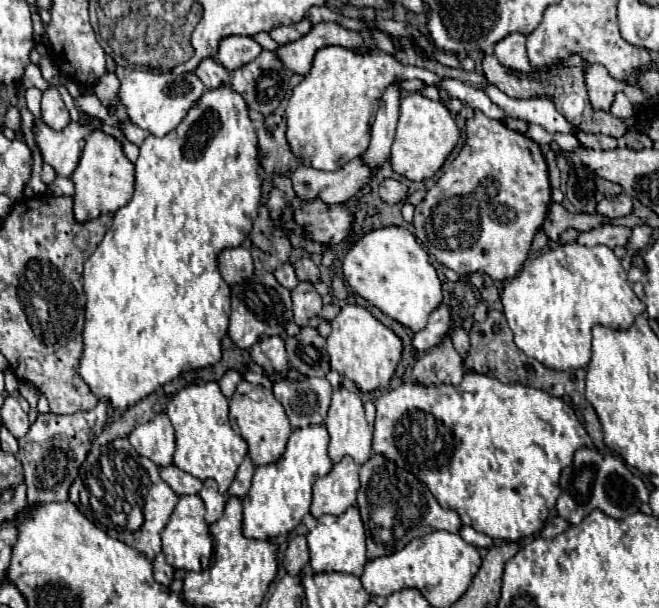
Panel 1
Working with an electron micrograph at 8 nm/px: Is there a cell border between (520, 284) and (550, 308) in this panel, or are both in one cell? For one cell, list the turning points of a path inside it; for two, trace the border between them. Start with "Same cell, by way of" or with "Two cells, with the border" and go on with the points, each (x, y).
Same cell, by way of (524, 290)

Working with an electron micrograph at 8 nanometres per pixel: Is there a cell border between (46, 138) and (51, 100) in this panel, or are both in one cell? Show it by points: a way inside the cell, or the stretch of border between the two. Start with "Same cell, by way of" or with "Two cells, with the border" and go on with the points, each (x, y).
Two cells, with the border (43, 91), (41, 97), (42, 120), (44, 120), (44, 122), (50, 128), (53, 128), (57, 131), (63, 130), (67, 125), (71, 123), (71, 121)

